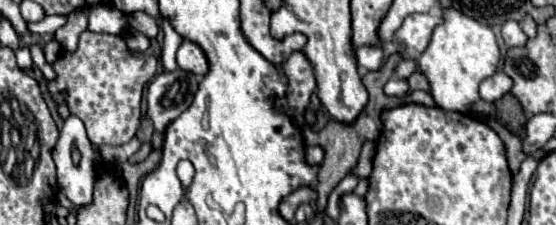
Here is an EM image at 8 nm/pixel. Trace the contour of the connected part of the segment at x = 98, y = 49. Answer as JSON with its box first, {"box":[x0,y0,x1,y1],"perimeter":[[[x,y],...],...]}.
{"box":[48,31,156,145],"perimeter":[[[84,31],[78,51],[62,53],[54,63],[58,79],[48,83],[48,91],[56,103],[66,101],[70,113],[84,121],[92,145],[122,145],[136,135],[142,89],[156,75],[156,65],[154,55],[134,57],[120,35]]]}

